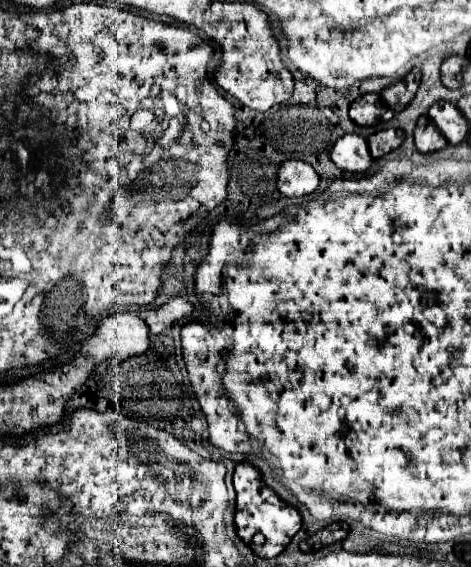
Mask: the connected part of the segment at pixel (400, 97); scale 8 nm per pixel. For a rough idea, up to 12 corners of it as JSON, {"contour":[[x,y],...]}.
{"contour":[[418,70],[396,86],[382,90],[390,106],[400,112],[418,90]]}

